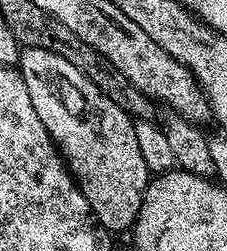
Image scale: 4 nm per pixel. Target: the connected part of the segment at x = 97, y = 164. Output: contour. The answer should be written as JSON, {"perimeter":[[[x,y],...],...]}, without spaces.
{"perimeter":[[[24,47],[20,53],[18,70],[22,81],[26,81],[26,89],[30,89],[30,101],[34,105],[34,113],[38,113],[38,118],[42,120],[42,125],[46,125],[46,133],[52,138],[57,151],[62,153],[62,158],[68,170],[72,172],[72,178],[76,180],[76,185],[80,188],[80,192],[86,197],[86,201],[90,205],[94,217],[98,220],[101,227],[109,233],[115,233],[115,231],[127,232],[132,224],[136,222],[138,209],[142,205],[142,197],[146,193],[150,182],[150,172],[146,165],[146,160],[142,158],[142,149],[138,149],[136,123],[134,122],[133,116],[127,115],[122,109],[118,109],[118,105],[114,105],[114,101],[110,101],[110,97],[102,94],[98,89],[98,85],[94,85],[94,81],[90,81],[82,73],[78,73],[78,69],[74,69],[74,65],[70,65],[70,61],[66,61],[62,57],[50,53],[50,49]]]}

